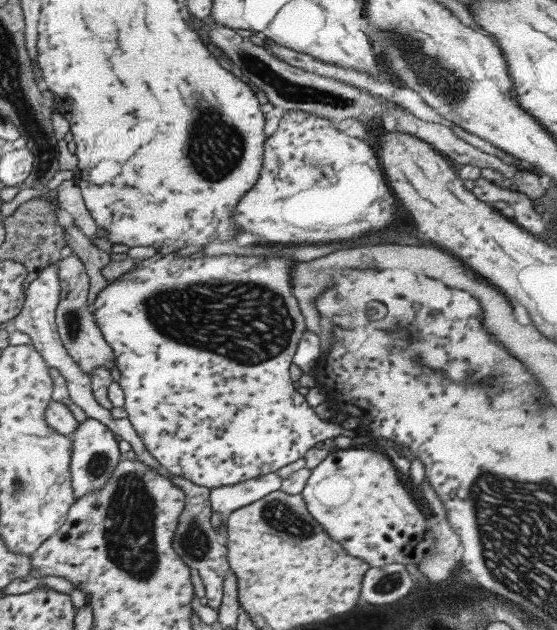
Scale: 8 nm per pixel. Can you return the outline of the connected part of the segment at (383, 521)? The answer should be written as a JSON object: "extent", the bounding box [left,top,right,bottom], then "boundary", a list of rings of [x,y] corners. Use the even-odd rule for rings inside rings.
{"extent":[301,449,432,568],"boundary":[[[334,449],[313,469],[301,489],[307,513],[322,530],[337,542],[346,553],[361,559],[371,568],[389,564],[417,565],[432,547],[432,535],[425,514],[417,508],[403,485],[403,477],[397,476],[393,464],[382,453],[366,449]]]}

